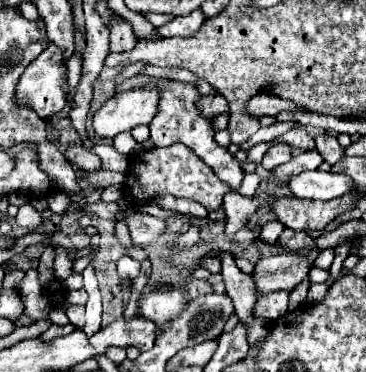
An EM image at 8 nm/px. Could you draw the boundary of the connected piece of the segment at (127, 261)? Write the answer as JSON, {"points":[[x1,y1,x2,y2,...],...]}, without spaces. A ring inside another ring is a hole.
{"points":[[121,257,117,261,117,273,121,281,135,281,139,277,139,269,141,269,141,263,131,257]]}

